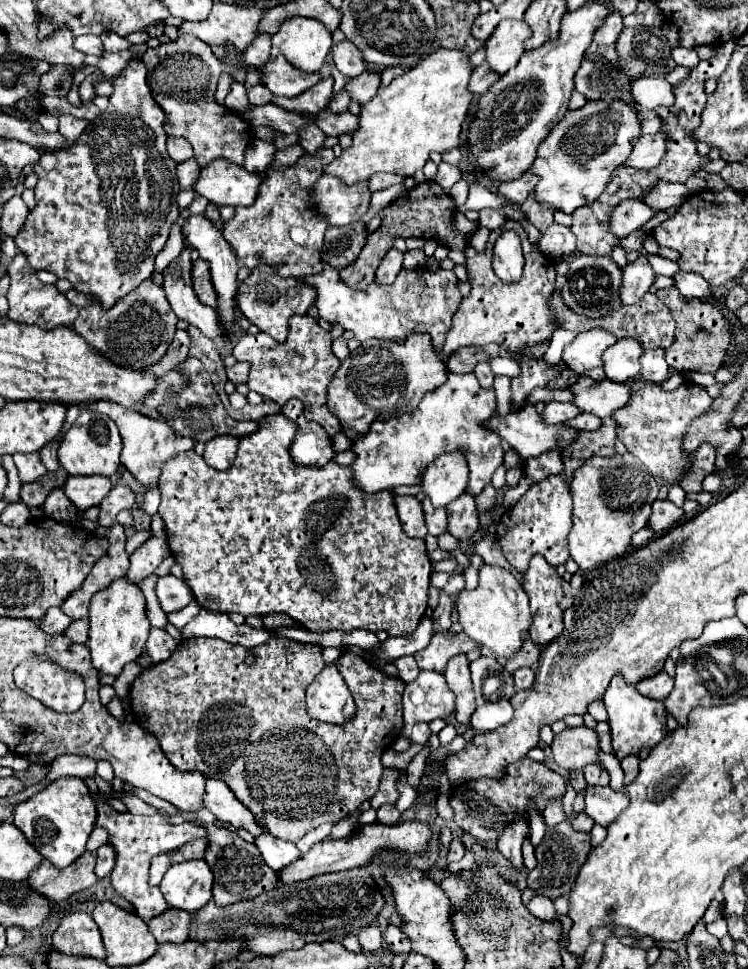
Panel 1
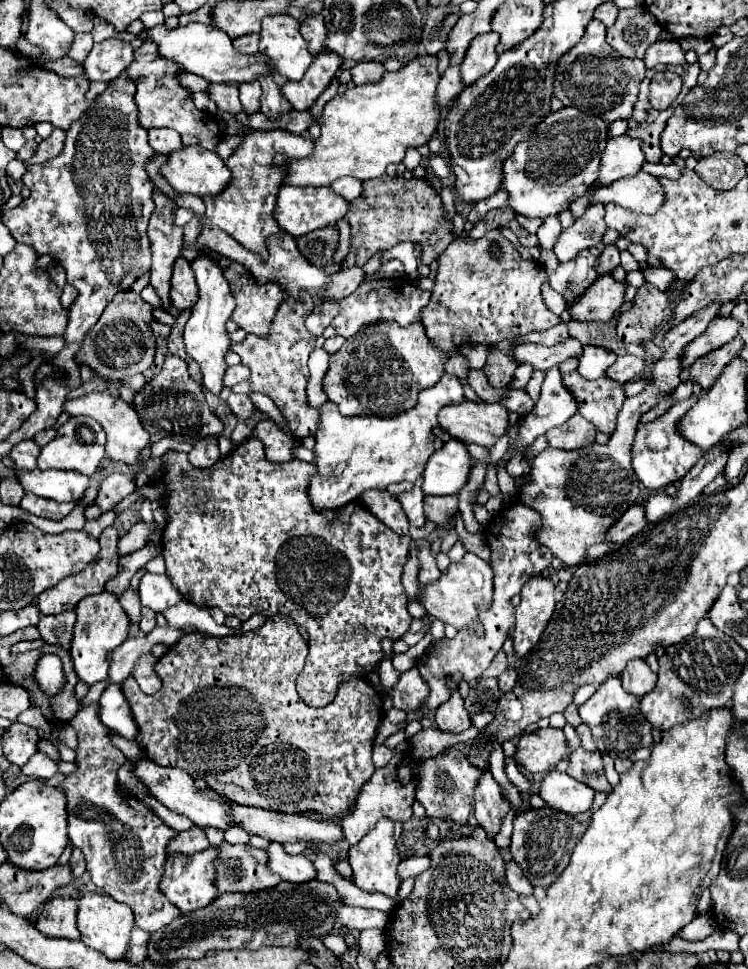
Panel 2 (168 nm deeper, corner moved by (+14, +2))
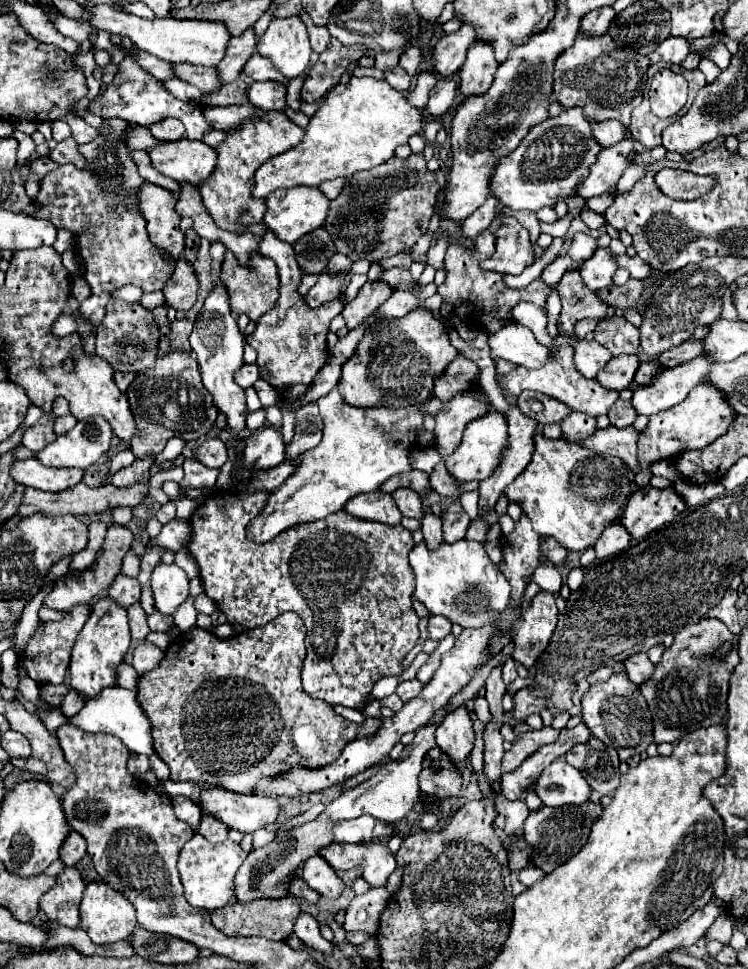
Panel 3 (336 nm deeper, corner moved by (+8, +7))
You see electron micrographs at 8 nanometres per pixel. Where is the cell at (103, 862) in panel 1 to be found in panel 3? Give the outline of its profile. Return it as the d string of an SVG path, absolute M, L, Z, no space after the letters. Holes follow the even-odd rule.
M70 830L60 848L60 860L64 864L78 864L84 856L86 856L86 840L78 832Z

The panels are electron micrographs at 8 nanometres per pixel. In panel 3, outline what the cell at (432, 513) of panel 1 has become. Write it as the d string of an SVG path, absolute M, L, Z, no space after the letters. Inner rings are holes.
M398 488L398 490L392 492L392 498L398 504L402 516L416 518L416 520L420 520L424 516L422 500L420 500L420 496L414 490L410 490L410 488Z

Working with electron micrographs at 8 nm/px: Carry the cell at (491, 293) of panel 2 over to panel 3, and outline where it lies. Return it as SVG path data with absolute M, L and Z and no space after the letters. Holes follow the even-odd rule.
M486 230L486 232L482 232L482 234L478 236L476 246L474 246L472 250L464 250L464 248L460 248L460 246L450 244L450 246L448 246L448 252L446 252L446 282L444 282L442 286L438 286L438 294L440 294L446 302L450 302L450 304L452 304L452 300L454 300L454 302L458 302L458 300L468 300L468 302L472 302L474 308L472 308L472 312L470 312L470 318L472 318L478 326L486 328L488 332L496 332L498 328L510 324L510 322L512 322L510 310L512 310L518 302L522 302L522 300L538 304L538 300L536 300L534 296L544 296L544 306L546 306L546 296L548 296L550 290L552 290L548 284L538 282L538 280L532 282L532 284L528 284L526 288L512 290L512 288L506 288L506 284L504 284L504 280L502 280L502 274L482 270L482 268L480 268L480 262L486 260L486 258L490 258L490 254L494 254L494 240L496 240L494 234Z

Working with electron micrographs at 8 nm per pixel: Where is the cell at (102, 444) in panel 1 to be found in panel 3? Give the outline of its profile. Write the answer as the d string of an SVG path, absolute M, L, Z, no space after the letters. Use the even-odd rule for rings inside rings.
M102 416L80 420L70 432L58 436L52 444L36 452L36 458L44 466L52 468L82 468L98 462L108 450L112 428Z

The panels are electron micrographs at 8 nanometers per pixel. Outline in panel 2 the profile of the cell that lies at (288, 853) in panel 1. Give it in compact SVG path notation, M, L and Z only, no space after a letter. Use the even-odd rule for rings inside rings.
M270 843L266 853L268 853L268 869L272 869L272 873L280 875L284 881L304 883L316 877L316 869L308 857L290 855L284 851L280 843Z

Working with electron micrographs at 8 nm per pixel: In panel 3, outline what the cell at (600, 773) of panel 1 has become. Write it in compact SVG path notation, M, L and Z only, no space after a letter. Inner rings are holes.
M592 736L588 742L576 744L566 754L566 762L582 772L584 780L594 792L602 796L610 796L616 792L620 784L620 760L614 746L608 746Z

